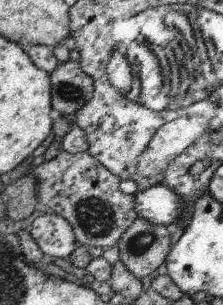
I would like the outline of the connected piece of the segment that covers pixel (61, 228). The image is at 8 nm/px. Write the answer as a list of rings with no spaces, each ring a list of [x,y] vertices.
[[[41,211],[36,218],[27,227],[40,251],[53,259],[70,258],[76,249],[76,238],[71,225],[53,212]]]

